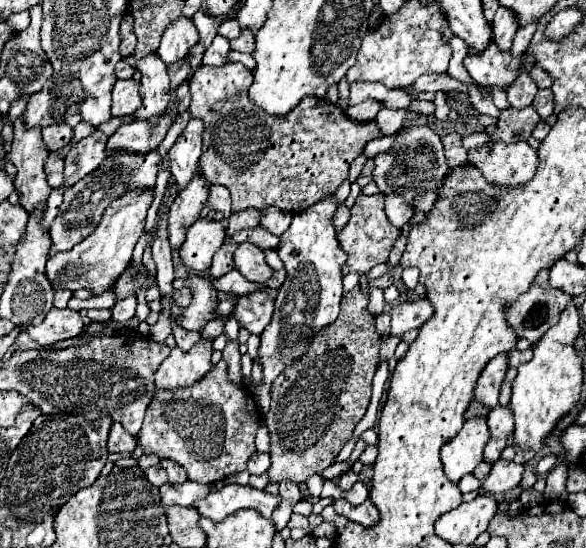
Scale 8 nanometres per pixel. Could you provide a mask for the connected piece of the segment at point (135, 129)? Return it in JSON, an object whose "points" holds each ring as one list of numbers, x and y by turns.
{"points":[[167,109,155,125,149,121,133,121,121,125,107,141,107,149,127,149,133,153,147,153,155,149,163,139,169,127,173,125,175,111]]}

